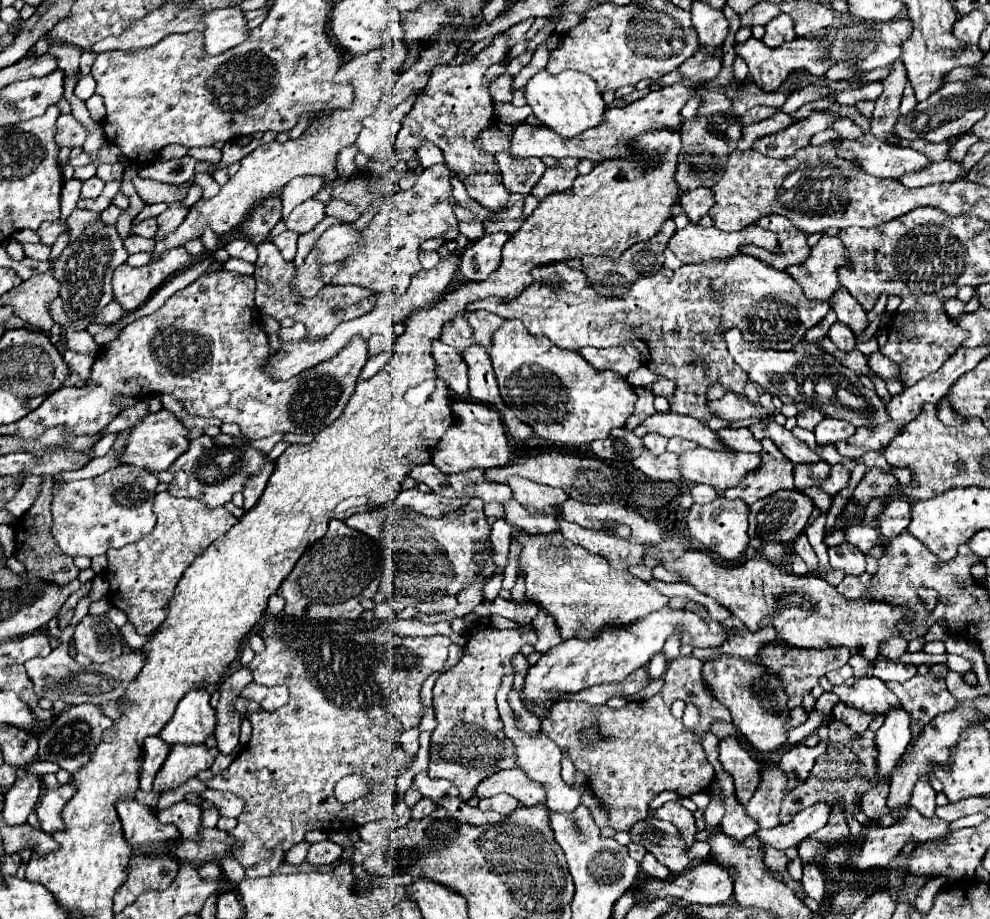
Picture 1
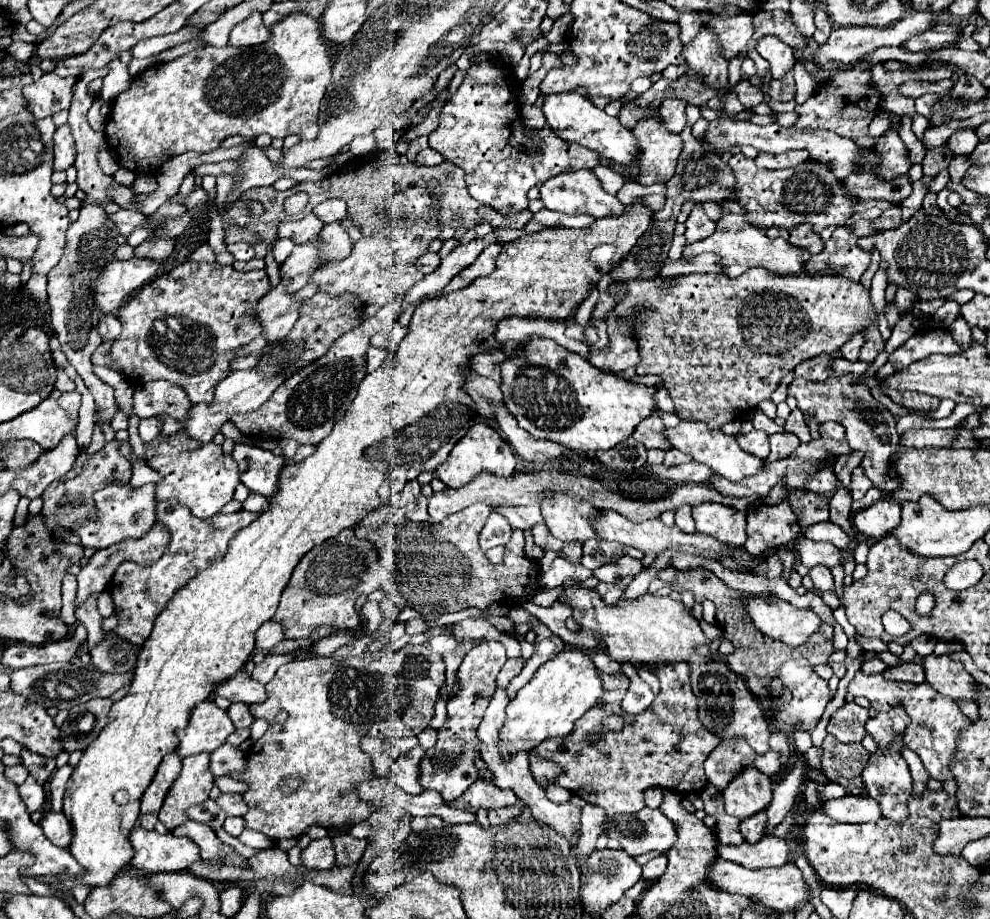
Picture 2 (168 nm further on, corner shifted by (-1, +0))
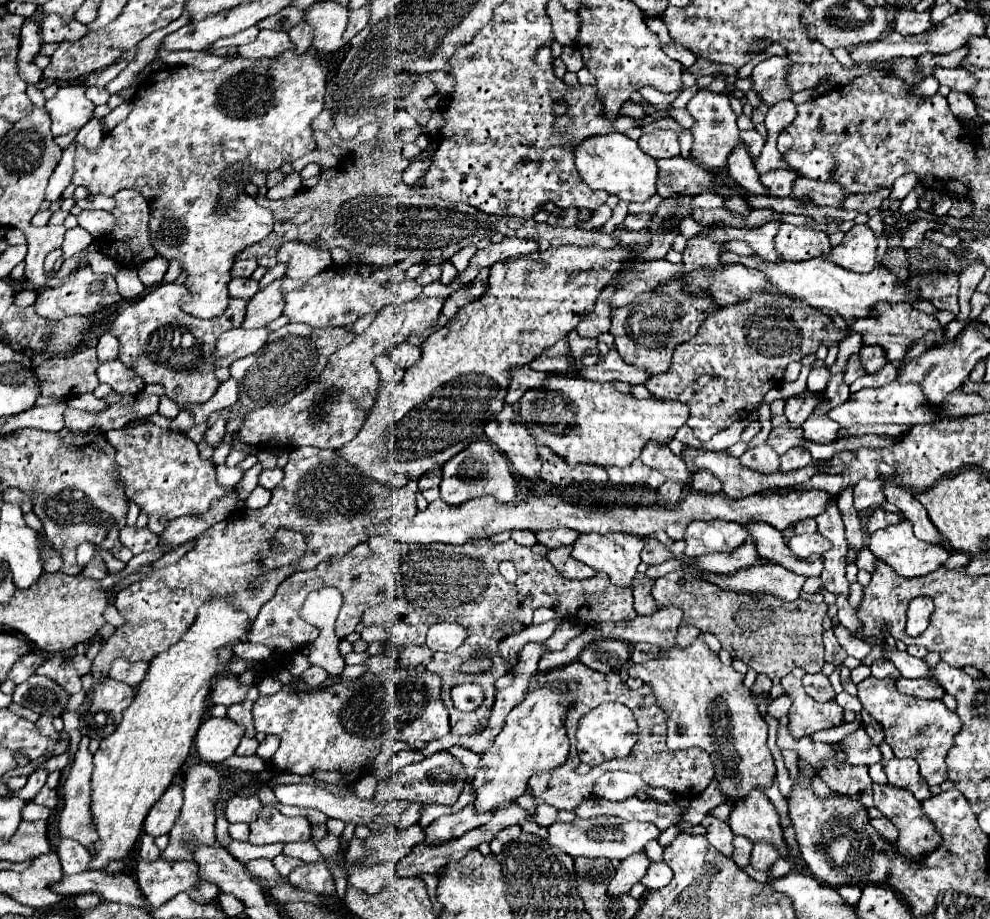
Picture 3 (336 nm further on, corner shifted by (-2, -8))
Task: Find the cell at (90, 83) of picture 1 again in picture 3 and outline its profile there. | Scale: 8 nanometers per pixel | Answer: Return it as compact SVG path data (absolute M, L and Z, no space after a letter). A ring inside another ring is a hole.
M86 87L86 97L94 103L94 105L104 105L108 101L108 91L102 87Z

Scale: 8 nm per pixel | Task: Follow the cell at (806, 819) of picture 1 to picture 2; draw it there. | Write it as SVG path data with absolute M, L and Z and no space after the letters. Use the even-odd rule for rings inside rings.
M861 795L829 799L821 805L821 809L825 809L827 817L833 817L833 821L845 821L845 823L869 823L881 817L877 801Z

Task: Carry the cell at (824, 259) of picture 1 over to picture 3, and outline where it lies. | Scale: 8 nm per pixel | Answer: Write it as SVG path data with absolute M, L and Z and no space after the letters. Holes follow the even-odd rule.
M854 225L844 235L844 243L834 247L826 259L848 271L870 273L876 267L876 249L878 241L872 229L868 225Z

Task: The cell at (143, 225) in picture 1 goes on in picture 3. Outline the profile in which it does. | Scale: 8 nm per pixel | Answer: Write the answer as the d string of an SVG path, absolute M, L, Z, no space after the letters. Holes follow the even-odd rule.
M82 211L78 215L78 223L94 237L110 233L110 229L114 229L114 217L106 211Z

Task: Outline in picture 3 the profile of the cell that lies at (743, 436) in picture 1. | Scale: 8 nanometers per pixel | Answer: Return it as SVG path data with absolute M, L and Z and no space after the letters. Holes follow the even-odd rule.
M760 445L754 449L748 449L742 457L742 465L746 465L748 469L754 469L758 473L776 473L780 469L778 465L778 455L770 445Z

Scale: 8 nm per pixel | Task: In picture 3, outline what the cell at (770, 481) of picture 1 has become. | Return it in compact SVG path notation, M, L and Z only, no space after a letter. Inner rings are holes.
M792 447L788 449L782 457L780 457L780 471L794 471L794 469L800 469L800 467L806 467L808 463L812 461L808 449L804 447Z

